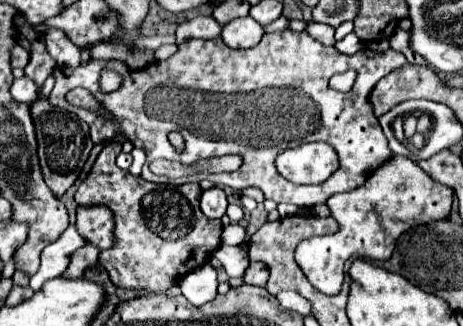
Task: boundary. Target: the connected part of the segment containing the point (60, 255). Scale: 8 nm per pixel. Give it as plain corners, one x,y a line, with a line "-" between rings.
69,224
69,228
49,246
45,246
41,254
41,266
31,276
29,286
37,292
45,280
51,280
53,276
61,276
71,260
71,254
85,244
85,238
77,232
75,224

